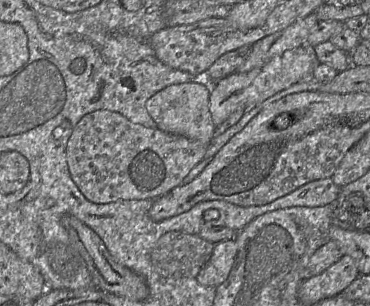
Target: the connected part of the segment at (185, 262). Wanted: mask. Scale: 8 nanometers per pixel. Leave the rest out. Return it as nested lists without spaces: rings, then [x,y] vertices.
[[[171,231],[156,242],[151,262],[164,278],[196,278],[213,249],[213,243],[197,235]]]

